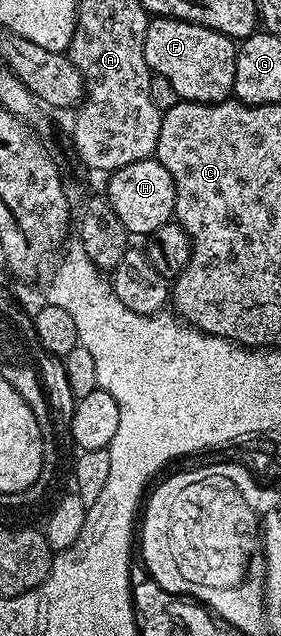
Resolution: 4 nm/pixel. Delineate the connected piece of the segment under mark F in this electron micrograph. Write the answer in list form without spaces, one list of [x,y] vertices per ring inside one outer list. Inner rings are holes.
[[[171,16],[149,19],[144,43],[146,62],[155,75],[169,80],[181,101],[216,104],[220,100],[229,99],[234,82],[236,50],[237,45],[232,37],[201,24],[173,20]]]

